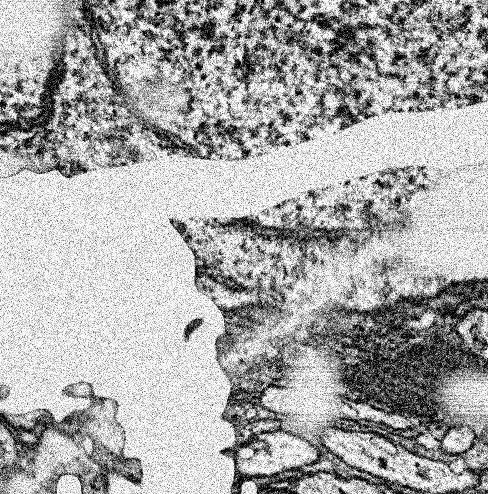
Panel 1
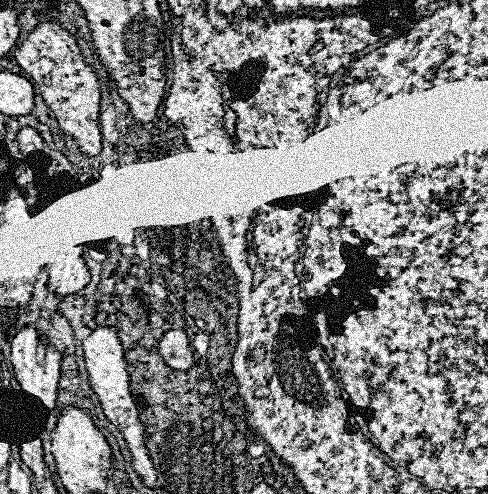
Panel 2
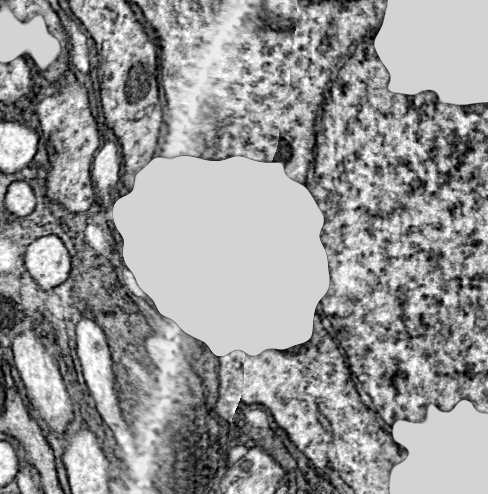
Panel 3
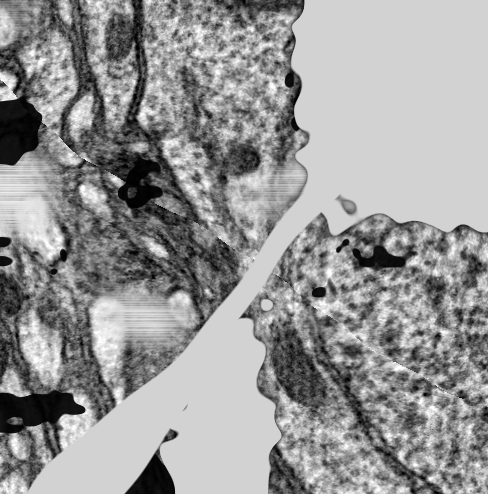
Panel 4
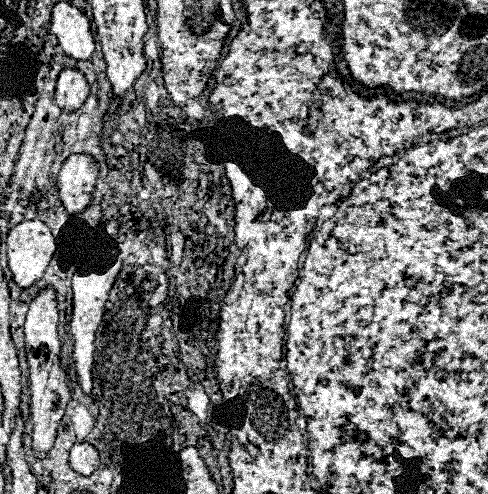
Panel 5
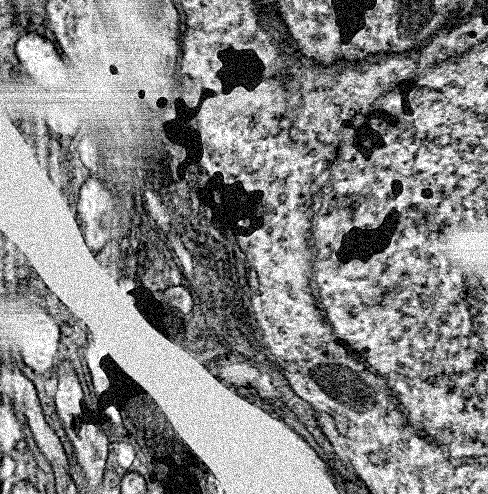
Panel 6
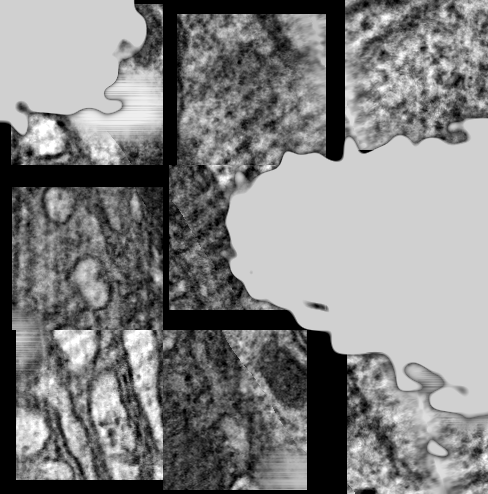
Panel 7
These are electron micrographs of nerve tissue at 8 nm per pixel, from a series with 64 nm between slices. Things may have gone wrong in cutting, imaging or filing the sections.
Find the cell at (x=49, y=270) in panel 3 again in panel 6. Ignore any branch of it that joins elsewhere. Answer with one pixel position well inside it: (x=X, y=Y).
(x=95, y=204)

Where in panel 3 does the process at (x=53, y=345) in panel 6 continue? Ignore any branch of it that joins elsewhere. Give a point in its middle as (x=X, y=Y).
(x=41, y=376)

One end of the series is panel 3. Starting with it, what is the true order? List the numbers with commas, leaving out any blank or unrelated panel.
3, 4, 2, 1, 7, 5, 6

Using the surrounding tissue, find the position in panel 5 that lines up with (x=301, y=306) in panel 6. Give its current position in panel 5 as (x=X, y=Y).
(x=271, y=323)

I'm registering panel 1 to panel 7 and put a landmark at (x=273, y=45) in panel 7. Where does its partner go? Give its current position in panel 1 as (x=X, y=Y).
(x=34, y=134)

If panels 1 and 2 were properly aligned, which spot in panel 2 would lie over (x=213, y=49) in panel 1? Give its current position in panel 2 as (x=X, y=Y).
(x=423, y=211)

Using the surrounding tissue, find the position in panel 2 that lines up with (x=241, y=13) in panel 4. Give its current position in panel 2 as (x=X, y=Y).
(x=268, y=17)

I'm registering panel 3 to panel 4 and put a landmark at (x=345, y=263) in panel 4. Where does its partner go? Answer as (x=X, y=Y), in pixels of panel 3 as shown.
(x=362, y=233)

